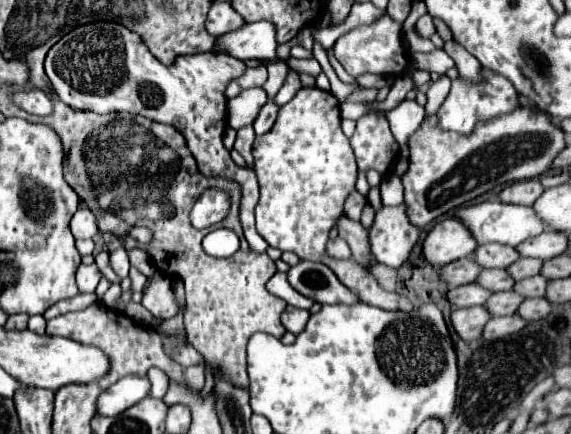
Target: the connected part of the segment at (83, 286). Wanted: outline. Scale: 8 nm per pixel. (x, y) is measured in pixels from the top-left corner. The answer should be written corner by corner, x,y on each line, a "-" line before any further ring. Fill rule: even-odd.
81,264
79,270
77,270
77,288
79,292
95,292
97,284
101,280
101,272
95,264

